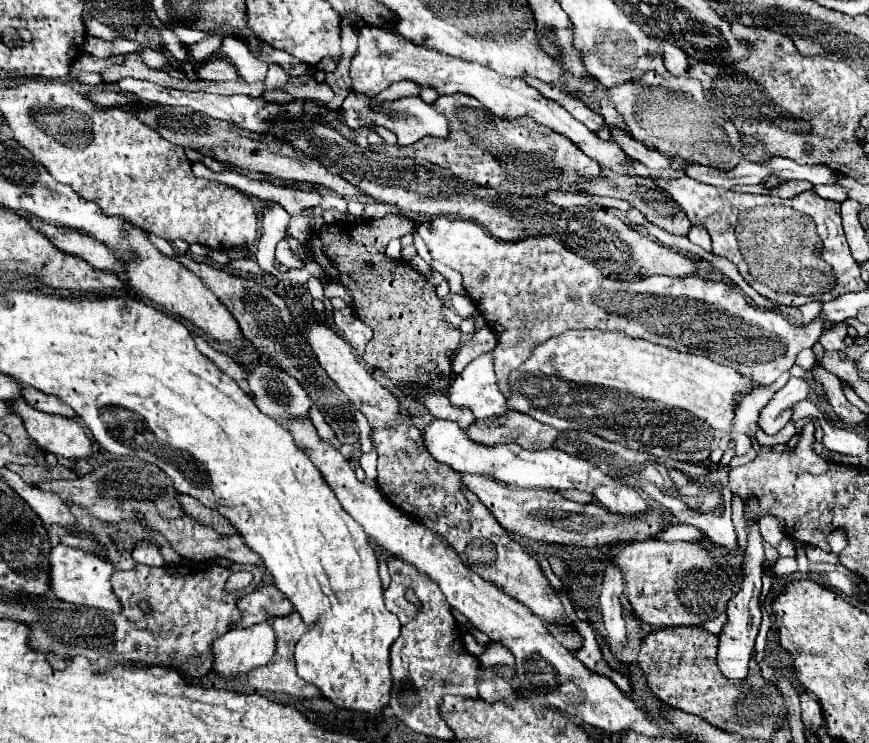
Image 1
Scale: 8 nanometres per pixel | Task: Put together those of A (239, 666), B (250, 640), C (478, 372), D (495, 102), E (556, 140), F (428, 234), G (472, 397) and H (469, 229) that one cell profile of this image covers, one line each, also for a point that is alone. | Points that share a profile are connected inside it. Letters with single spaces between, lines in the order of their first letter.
A B
C G
D
E
F H

